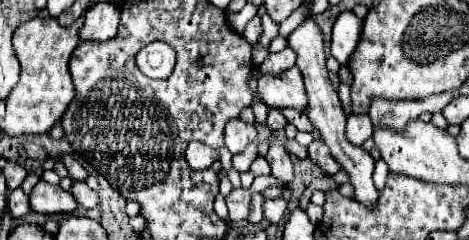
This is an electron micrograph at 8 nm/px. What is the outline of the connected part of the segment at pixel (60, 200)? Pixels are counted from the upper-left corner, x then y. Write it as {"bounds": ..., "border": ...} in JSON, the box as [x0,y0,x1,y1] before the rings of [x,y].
{"bounds":[30,180,78,214],"border":[[[40,180],[30,194],[30,206],[34,212],[40,214],[54,214],[54,212],[74,212],[78,202],[70,192],[62,190],[60,186],[52,186]]]}

